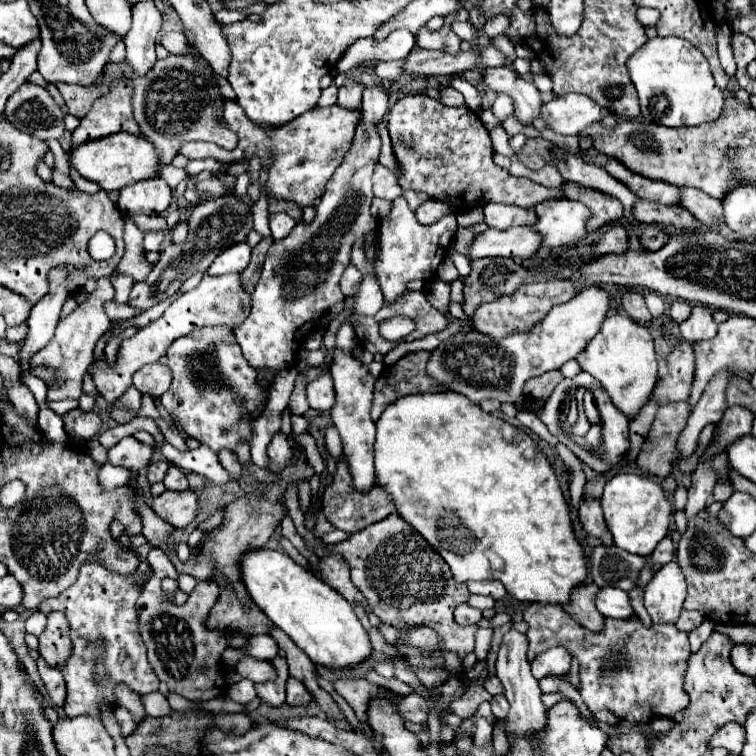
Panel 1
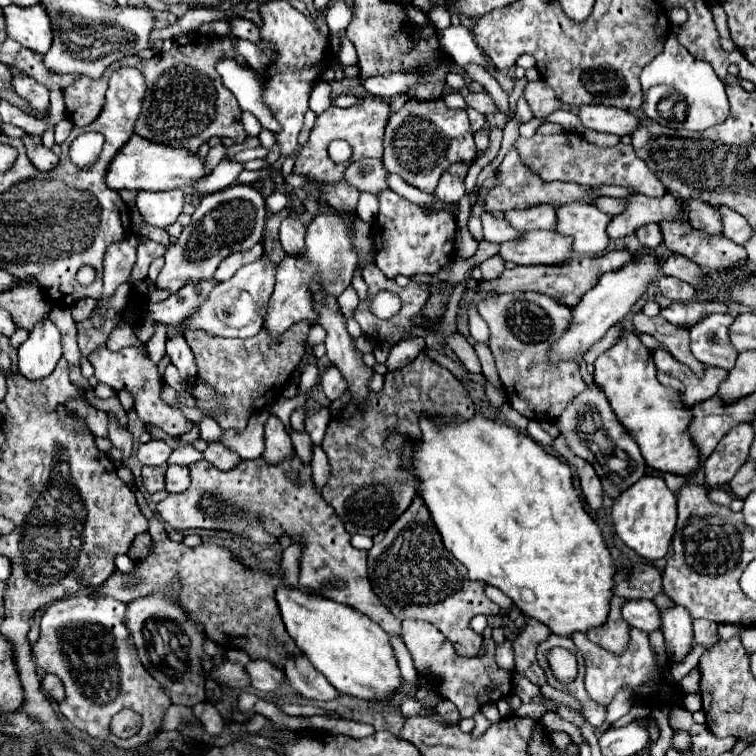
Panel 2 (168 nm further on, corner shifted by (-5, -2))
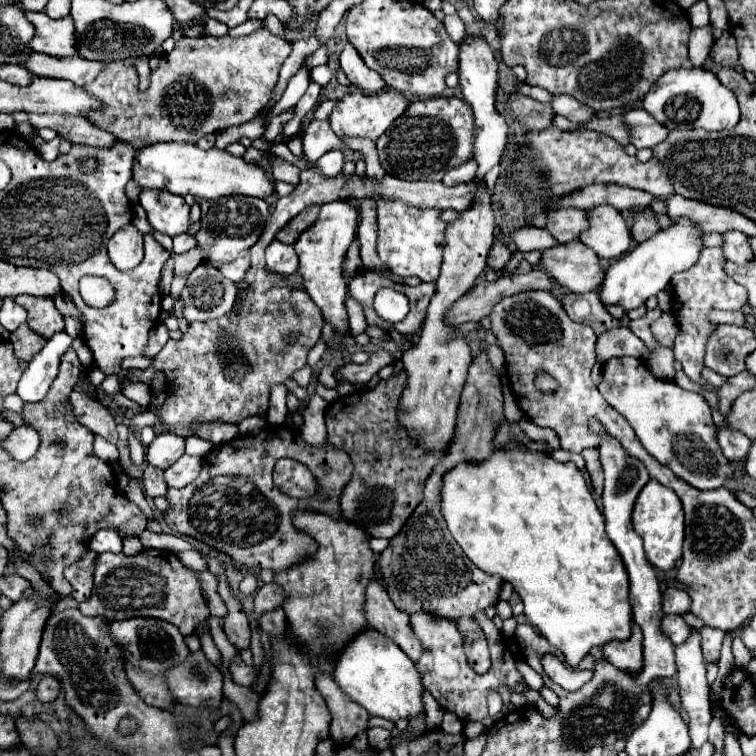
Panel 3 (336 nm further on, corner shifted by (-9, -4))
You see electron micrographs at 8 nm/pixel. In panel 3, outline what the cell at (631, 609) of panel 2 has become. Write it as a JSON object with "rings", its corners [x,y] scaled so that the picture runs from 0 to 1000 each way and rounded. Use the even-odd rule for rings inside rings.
{"rings":[[[878,812],[876,823],[873,823],[873,833],[881,844],[886,844],[889,852],[899,852],[905,849],[905,844],[910,844],[910,833],[913,828],[894,812]]]}

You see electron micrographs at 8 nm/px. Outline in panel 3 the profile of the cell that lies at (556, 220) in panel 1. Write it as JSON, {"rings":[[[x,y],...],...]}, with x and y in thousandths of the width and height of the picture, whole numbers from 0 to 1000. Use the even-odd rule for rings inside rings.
{"rings":[[[788,272],[778,278],[778,304],[765,315],[783,328],[791,341],[817,341],[836,320],[823,283],[810,272]]]}

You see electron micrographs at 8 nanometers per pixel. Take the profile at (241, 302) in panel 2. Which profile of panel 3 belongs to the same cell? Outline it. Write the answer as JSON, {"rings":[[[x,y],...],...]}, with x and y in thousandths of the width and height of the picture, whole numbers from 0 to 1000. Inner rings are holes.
{"rings":[[[360,320],[352,328],[352,357],[360,362],[389,362],[394,341],[389,325],[376,325],[373,320]]]}

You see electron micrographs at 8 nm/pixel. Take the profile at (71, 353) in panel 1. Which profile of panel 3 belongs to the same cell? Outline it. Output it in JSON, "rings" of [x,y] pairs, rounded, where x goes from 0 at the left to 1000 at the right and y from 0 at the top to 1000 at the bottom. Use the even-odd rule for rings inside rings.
{"rings":[[[175,296],[164,304],[156,304],[143,320],[143,339],[153,357],[175,357],[188,347],[188,315]]]}

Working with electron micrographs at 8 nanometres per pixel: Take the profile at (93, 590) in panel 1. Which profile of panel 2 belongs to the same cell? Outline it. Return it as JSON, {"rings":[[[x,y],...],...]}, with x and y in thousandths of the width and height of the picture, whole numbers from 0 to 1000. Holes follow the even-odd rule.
{"rings":[[[116,786],[69,796],[53,817],[53,844],[48,852],[42,849],[40,857],[48,878],[82,899],[87,923],[79,929],[79,942],[98,963],[122,976],[148,981],[161,992],[177,992],[196,984],[209,971],[228,929],[212,905],[190,886],[175,841],[164,828],[164,810],[167,799],[159,799],[151,791],[122,791]],[[164,937],[172,937],[190,950],[185,968],[169,979],[159,979],[143,966],[148,947]]]}

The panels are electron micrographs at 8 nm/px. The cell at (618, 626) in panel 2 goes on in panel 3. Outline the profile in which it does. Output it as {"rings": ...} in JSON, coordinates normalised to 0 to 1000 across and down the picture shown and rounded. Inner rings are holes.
{"rings":[[[836,823],[836,841],[825,849],[807,847],[796,854],[799,870],[825,889],[844,889],[849,884],[849,833]]]}

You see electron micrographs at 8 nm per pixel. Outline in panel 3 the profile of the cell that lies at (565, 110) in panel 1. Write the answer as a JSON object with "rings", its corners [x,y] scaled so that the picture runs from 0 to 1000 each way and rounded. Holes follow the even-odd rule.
{"rings":[[[836,143],[823,151],[823,159],[831,167],[833,188],[841,196],[865,196],[884,180],[884,172],[873,167],[854,146]]]}

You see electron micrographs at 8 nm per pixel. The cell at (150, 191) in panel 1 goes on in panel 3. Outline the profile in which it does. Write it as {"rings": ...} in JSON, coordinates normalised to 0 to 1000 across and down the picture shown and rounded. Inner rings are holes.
{"rings":[[[188,251],[185,270],[196,283],[196,294],[204,304],[235,312],[251,299],[251,272],[233,257],[217,257],[217,251]]]}

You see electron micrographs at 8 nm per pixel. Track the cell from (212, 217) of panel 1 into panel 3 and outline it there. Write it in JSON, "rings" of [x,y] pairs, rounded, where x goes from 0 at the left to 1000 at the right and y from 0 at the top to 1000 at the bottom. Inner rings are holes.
{"rings":[[[307,259],[307,262],[291,262],[291,267],[283,267],[275,280],[265,288],[265,304],[259,307],[259,325],[267,333],[267,347],[278,349],[283,354],[294,349],[304,349],[320,331],[333,328],[357,286],[354,270],[347,262],[333,259]]]}

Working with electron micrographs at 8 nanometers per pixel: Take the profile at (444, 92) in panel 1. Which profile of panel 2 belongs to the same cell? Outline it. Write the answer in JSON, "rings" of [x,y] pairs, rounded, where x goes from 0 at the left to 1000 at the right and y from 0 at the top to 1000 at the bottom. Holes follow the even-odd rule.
{"rings":[[[643,122],[619,124],[619,127],[616,127],[616,135],[619,135],[627,146],[632,146],[635,151],[640,151],[640,153],[646,153],[646,151],[656,151],[656,148],[659,148],[659,140],[653,138],[651,130],[646,130]]]}

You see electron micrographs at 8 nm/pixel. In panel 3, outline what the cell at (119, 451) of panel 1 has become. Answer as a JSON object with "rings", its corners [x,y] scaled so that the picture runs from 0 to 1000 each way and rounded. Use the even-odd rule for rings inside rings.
{"rings":[[[217,571],[209,574],[204,579],[204,585],[196,590],[193,595],[193,611],[220,622],[222,616],[228,616],[238,603],[243,601],[243,579],[228,574],[228,571]]]}

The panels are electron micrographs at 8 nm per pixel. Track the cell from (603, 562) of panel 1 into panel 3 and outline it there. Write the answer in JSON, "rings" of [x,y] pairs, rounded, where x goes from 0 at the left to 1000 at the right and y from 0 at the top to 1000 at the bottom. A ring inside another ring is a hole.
{"rings":[[[889,775],[876,786],[876,807],[881,812],[905,812],[910,810],[910,802],[913,802],[910,786],[899,778]]]}

